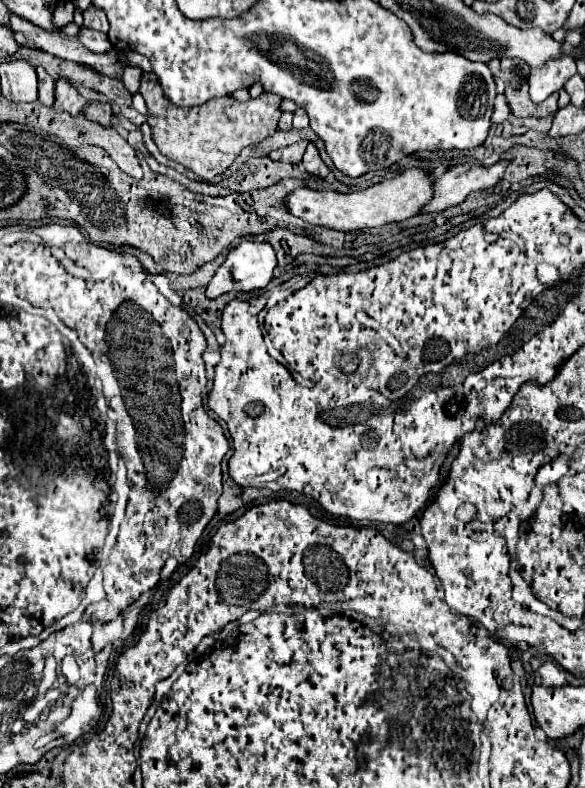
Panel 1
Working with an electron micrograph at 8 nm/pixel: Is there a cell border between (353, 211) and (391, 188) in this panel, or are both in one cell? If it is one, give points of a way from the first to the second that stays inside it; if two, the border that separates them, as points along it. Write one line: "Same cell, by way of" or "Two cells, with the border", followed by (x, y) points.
Same cell, by way of (375, 210)

